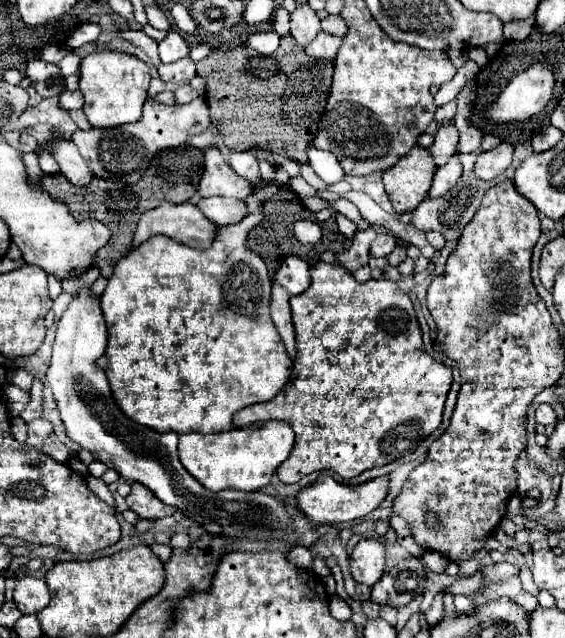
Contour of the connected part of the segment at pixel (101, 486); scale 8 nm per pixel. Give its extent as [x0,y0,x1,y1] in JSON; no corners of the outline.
[87,476,117,508]

